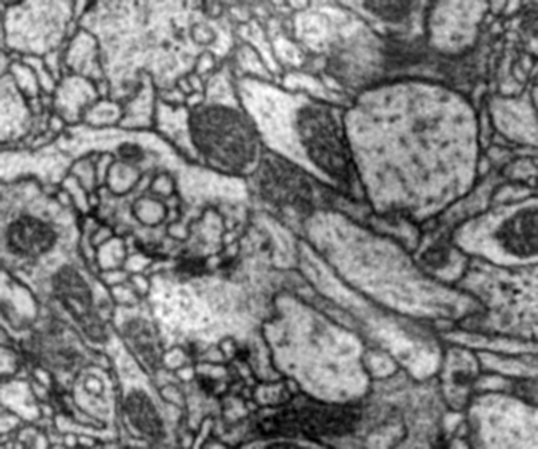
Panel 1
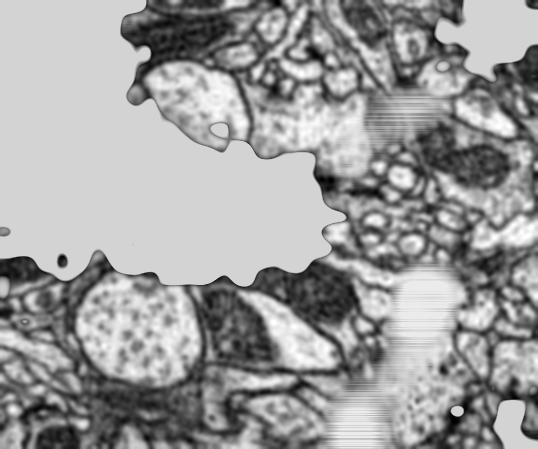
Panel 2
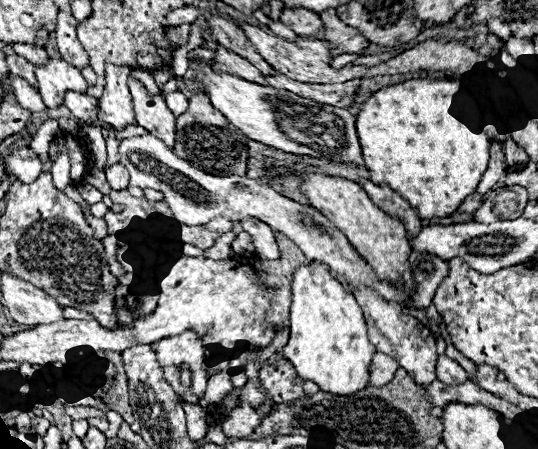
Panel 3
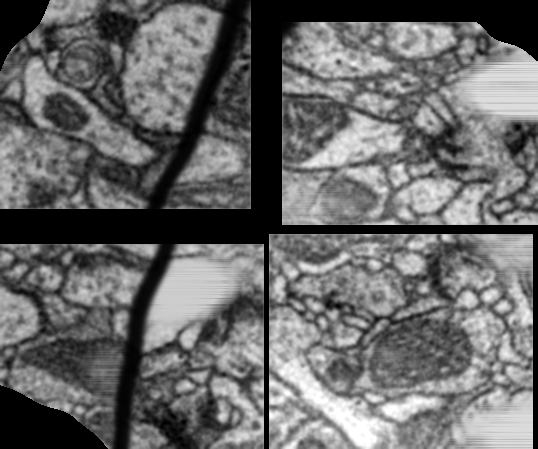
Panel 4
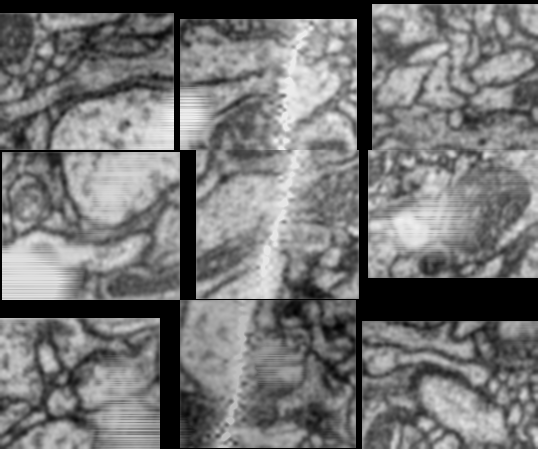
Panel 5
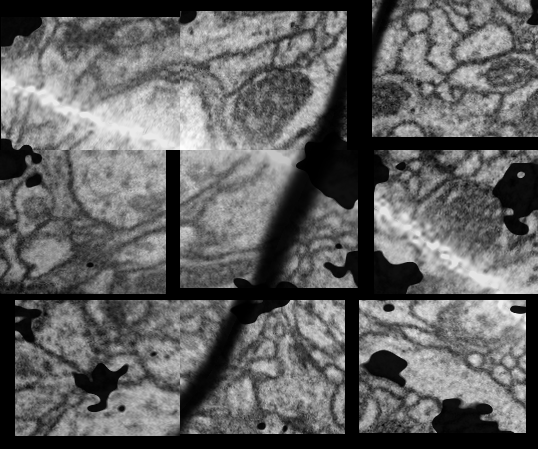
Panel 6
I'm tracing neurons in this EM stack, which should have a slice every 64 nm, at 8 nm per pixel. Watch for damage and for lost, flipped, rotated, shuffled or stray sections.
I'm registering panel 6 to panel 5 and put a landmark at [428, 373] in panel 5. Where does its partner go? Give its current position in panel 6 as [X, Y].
[400, 345]

